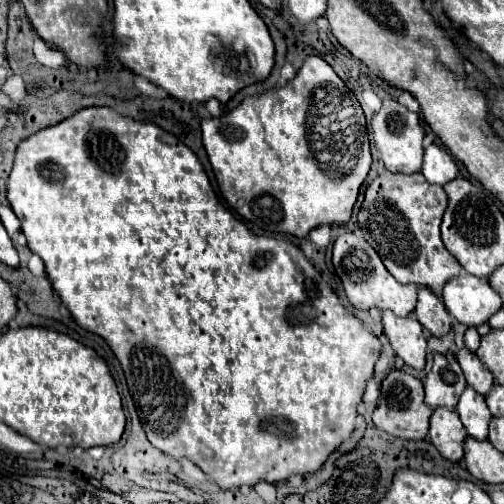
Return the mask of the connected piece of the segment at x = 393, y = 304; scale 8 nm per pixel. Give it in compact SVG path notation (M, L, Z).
M353 233L339 235L333 245L333 265L335 265L335 273L339 275L345 287L345 295L355 309L367 311L371 307L377 307L377 309L389 309L397 317L413 315L415 303L417 303L417 287L397 283L393 275L385 269L377 251L373 251L365 239Z

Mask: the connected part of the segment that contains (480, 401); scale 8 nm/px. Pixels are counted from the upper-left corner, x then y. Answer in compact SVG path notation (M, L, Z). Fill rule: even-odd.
M467 387L459 399L457 413L459 413L461 423L465 425L467 433L473 439L479 439L479 441L487 439L487 427L491 421L491 411L485 403L485 397L481 397L475 389Z

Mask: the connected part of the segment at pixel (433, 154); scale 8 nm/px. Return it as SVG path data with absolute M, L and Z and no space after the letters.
M429 145L425 149L425 159L423 159L423 169L421 173L425 175L425 179L433 185L445 185L449 181L453 181L459 173L457 163L453 159L453 155L441 147L441 145Z

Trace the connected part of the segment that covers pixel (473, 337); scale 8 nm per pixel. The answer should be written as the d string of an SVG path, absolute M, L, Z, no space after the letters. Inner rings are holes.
M469 327L467 333L465 333L465 347L467 347L471 353L475 353L477 347L480 346L480 342L481 337L479 337L477 329L475 327Z

